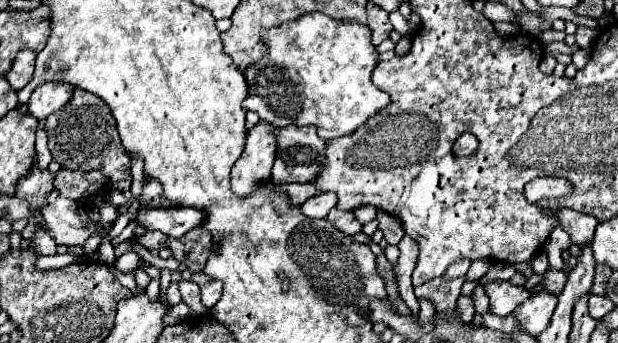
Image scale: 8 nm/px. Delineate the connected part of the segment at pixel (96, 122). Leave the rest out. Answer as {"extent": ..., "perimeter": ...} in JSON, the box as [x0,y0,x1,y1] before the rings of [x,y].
{"extent":[47,88,131,192],"perimeter":[[[75,88],[73,98],[59,112],[53,112],[47,118],[47,132],[53,160],[57,160],[61,166],[69,170],[101,170],[117,190],[127,192],[131,188],[131,156],[127,156],[127,150],[121,144],[109,106],[99,96]]]}

